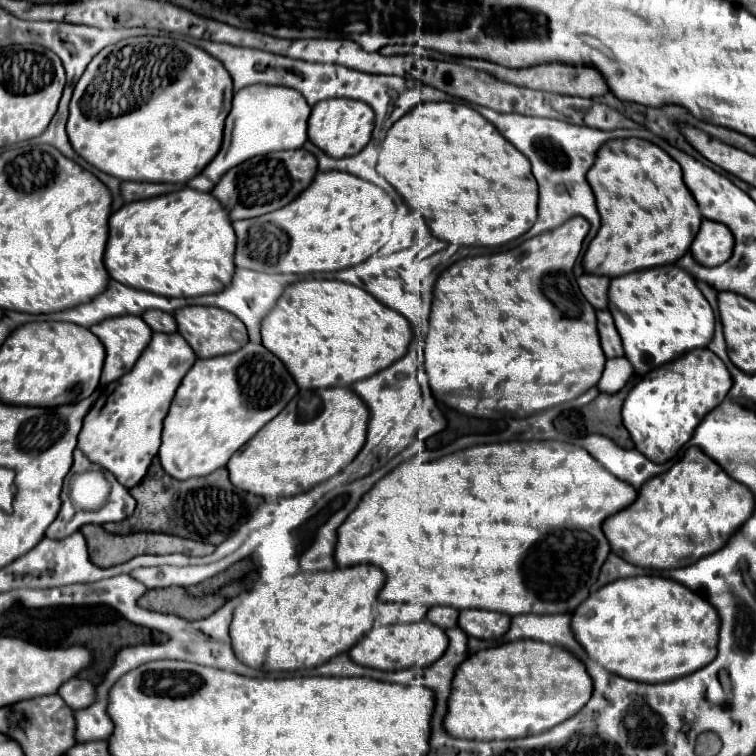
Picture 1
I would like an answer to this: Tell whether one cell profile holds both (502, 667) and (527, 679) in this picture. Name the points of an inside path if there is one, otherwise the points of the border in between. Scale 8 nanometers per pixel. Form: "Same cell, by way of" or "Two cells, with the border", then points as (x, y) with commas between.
Same cell, by way of (513, 683)

